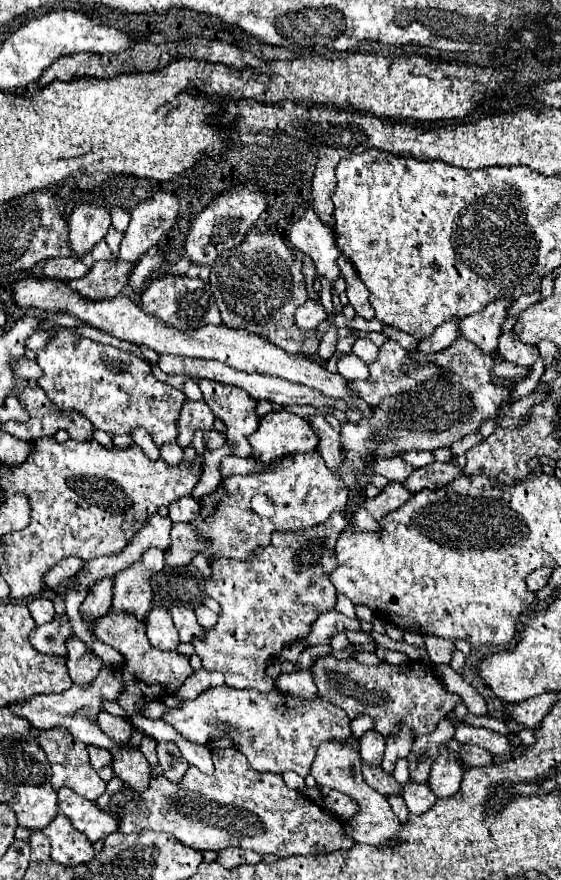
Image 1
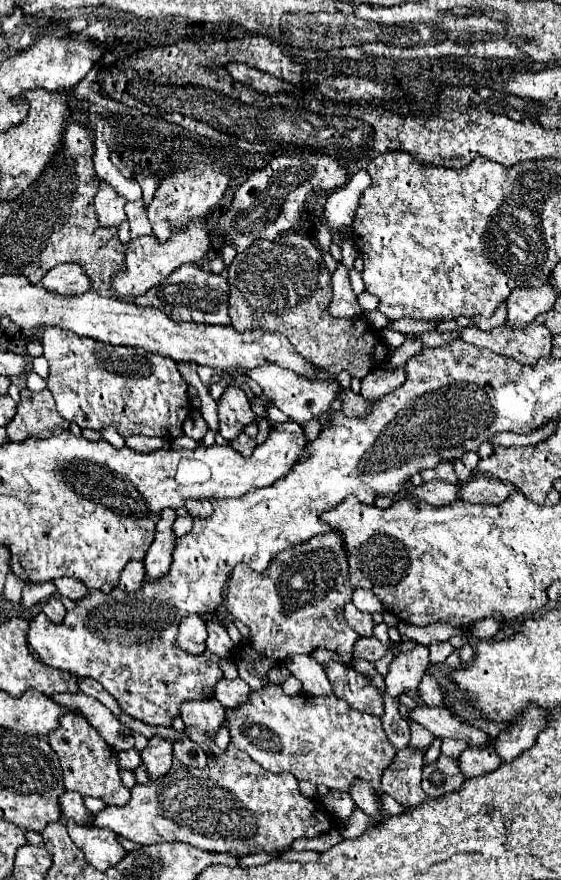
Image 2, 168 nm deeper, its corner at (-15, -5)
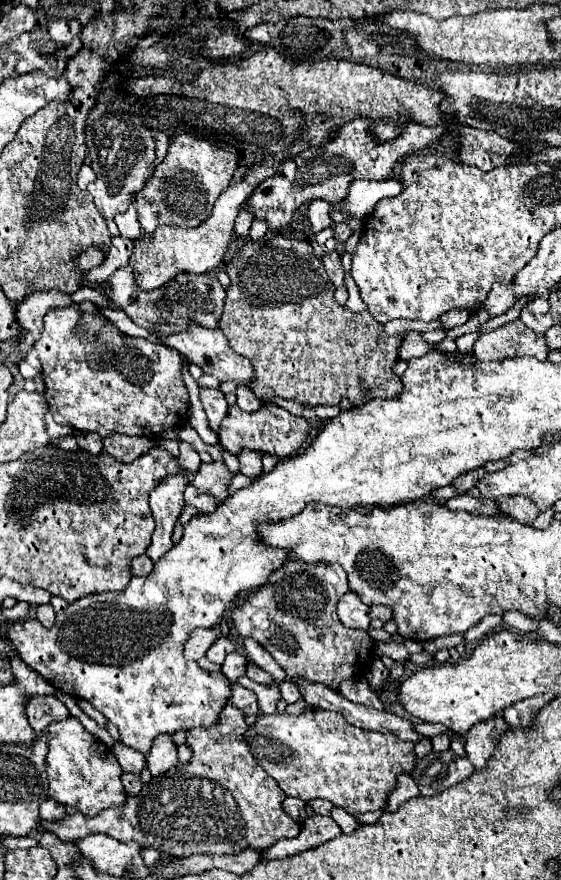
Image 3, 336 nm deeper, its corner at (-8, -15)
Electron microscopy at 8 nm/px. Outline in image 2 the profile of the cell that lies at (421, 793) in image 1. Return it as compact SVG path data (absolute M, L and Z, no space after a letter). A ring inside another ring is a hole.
M441 754L437 762L423 766L423 790L429 798L439 798L445 792L459 790L465 776L461 774L459 760Z

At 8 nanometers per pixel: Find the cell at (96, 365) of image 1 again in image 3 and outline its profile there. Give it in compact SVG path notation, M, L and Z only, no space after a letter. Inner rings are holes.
M76 304L68 308L56 308L44 318L42 338L34 344L42 362L42 378L46 384L46 400L50 412L58 424L70 426L76 432L96 432L102 438L110 434L126 436L162 436L168 430L176 430L188 422L188 390L180 376L180 352L170 346L154 344L144 338L132 338L122 334L114 324L108 324L92 338L76 338L72 334L78 322Z

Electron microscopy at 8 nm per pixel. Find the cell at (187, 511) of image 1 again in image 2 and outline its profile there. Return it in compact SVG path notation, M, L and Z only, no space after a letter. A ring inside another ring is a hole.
M187 500L185 507L191 516L197 516L197 518L207 518L213 512L209 500Z

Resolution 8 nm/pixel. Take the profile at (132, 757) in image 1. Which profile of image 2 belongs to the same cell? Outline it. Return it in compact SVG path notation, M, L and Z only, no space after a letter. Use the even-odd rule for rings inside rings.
M161 736L149 738L145 750L141 750L143 764L147 766L149 778L161 778L171 770L173 764L173 744Z

